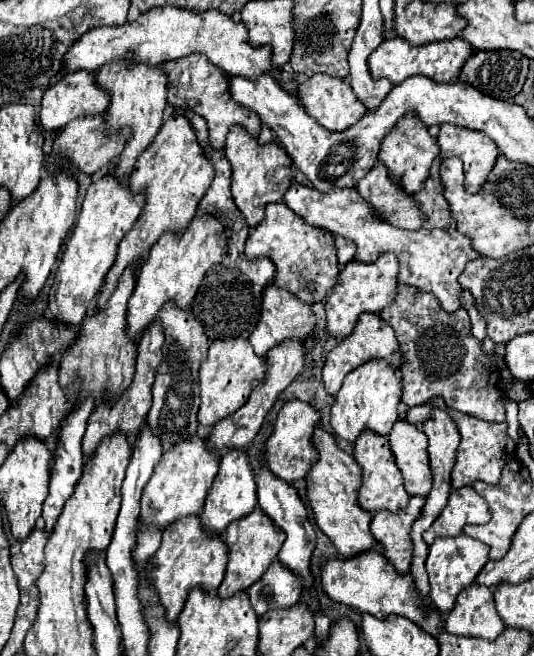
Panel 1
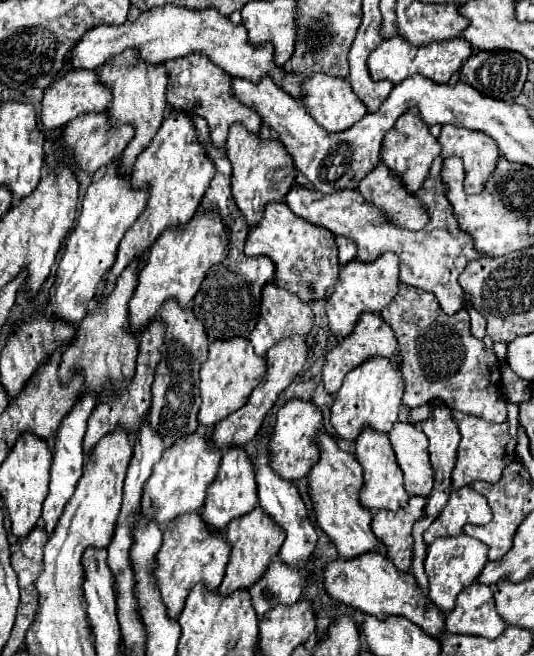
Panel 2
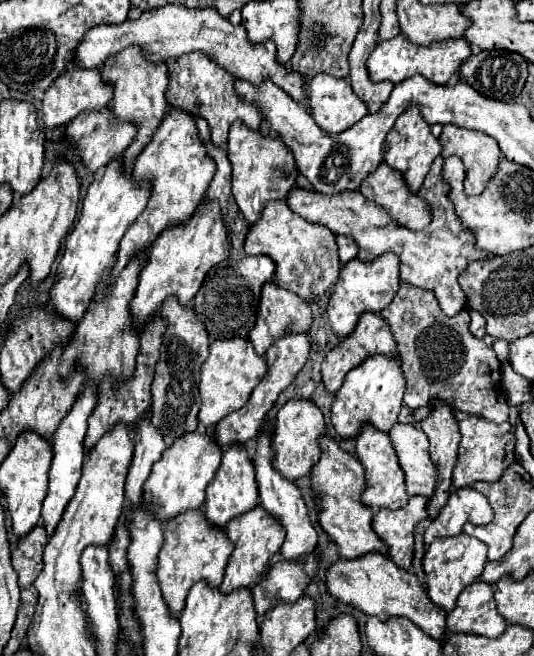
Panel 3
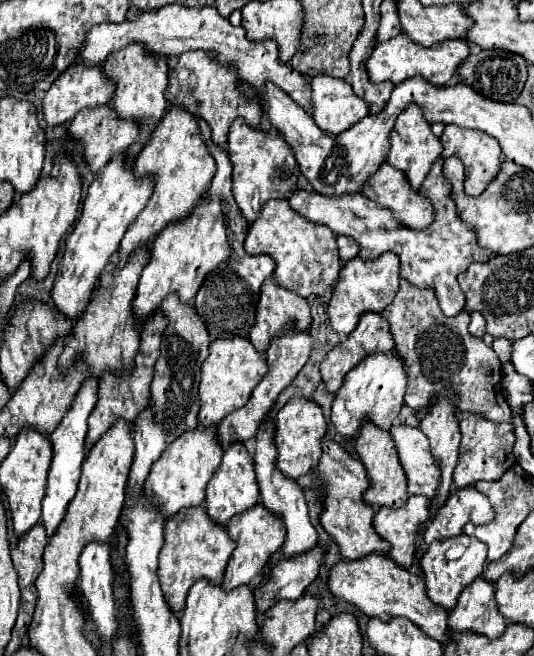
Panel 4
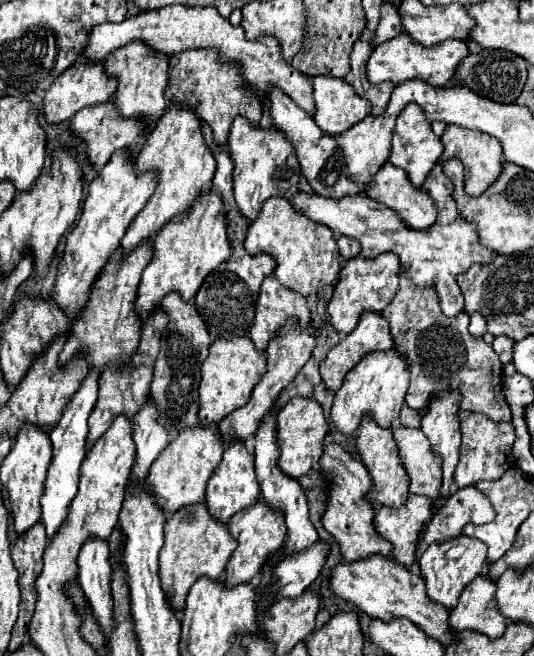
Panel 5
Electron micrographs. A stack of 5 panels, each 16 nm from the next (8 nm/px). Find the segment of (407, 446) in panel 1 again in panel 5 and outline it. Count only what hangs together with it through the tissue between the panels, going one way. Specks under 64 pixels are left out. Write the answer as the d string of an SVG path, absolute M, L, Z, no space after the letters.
M396 428L394 432L406 472L410 474L410 494L424 494L432 500L440 496L440 458L432 452L430 440L422 430Z

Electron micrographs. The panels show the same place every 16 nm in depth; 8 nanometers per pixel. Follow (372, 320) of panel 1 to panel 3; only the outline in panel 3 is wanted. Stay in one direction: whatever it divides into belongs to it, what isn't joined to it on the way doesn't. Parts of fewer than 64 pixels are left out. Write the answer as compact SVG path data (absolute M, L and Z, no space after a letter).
M364 312L354 328L352 334L348 334L348 338L342 338L338 346L334 346L324 362L322 362L322 382L326 386L328 392L338 392L340 386L342 386L342 380L344 376L356 368L364 358L368 356L374 356L374 354L386 354L386 356L398 356L398 350L396 350L396 342L394 342L394 336L388 328L388 322L380 316L380 314L372 314L372 312Z

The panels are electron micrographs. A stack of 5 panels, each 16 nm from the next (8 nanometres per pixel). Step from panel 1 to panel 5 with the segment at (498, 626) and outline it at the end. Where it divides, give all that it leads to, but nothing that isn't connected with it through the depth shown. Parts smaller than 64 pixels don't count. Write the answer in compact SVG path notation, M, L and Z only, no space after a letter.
M476 576L462 592L460 600L458 600L458 606L450 612L450 626L452 630L456 632L462 632L462 630L476 630L476 632L482 632L490 638L500 638L506 630L506 620L504 616L500 614L498 610L498 604L496 604L496 582L494 580L488 580L488 576Z

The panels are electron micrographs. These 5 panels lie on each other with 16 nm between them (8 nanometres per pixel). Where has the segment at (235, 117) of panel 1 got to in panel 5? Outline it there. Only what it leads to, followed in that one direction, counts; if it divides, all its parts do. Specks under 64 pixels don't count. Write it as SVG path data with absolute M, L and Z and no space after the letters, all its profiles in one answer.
M208 48L188 50L180 56L170 58L170 80L166 88L166 98L172 102L186 100L188 106L214 130L214 140L218 144L226 144L232 120L236 116L246 116L252 124L260 122L262 102L258 96L248 96L240 84L246 80L240 72L232 72L232 64L220 64L220 56L216 52L208 52Z

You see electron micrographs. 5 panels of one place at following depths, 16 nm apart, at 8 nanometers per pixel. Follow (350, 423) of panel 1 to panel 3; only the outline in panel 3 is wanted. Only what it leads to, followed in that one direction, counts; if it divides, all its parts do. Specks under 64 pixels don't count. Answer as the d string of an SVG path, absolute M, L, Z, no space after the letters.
M374 354L366 358L362 364L358 364L358 368L352 368L346 374L342 388L336 392L330 420L342 438L356 438L356 434L364 424L372 424L378 430L388 432L394 420L398 418L404 392L406 392L406 382L402 372L402 362L392 356Z

